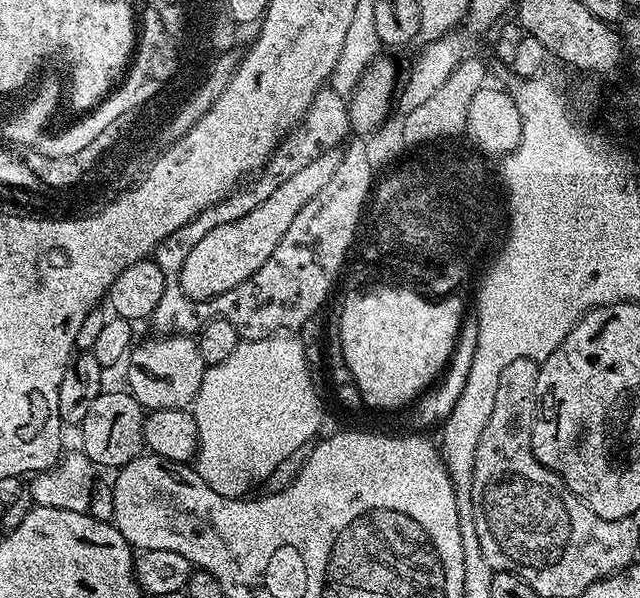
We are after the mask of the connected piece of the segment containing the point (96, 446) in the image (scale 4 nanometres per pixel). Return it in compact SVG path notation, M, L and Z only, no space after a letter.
M103 390L102 395L96 397L95 403L88 409L88 414L84 416L84 421L80 425L80 431L82 431L80 451L99 468L120 468L128 461L135 459L137 455L143 454L144 451L146 442L144 425L147 412L129 390L121 390Z

